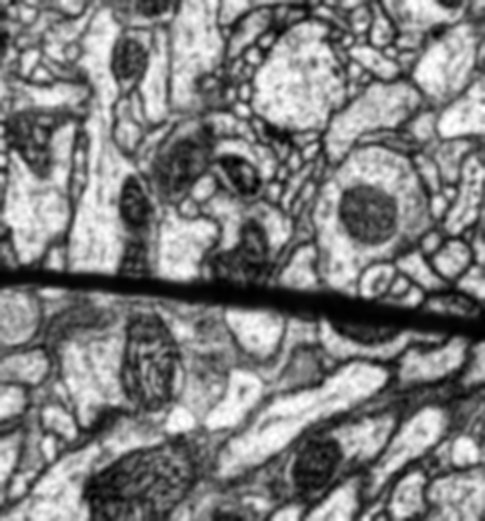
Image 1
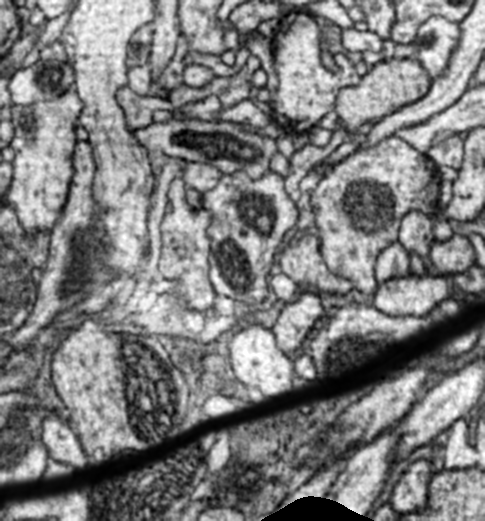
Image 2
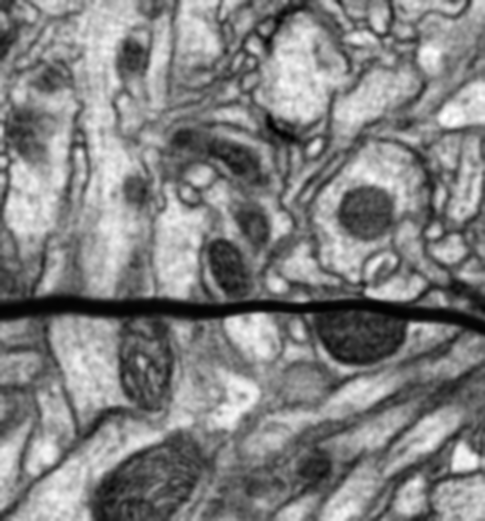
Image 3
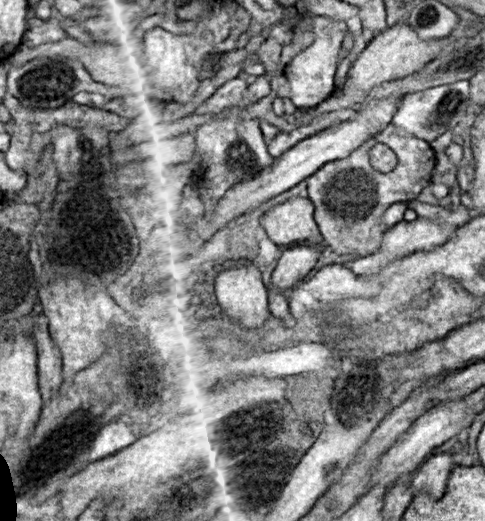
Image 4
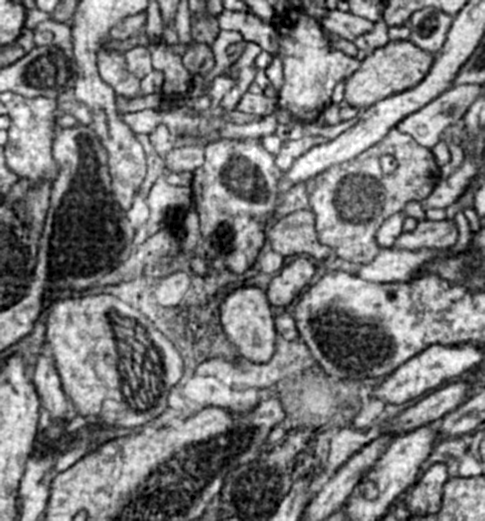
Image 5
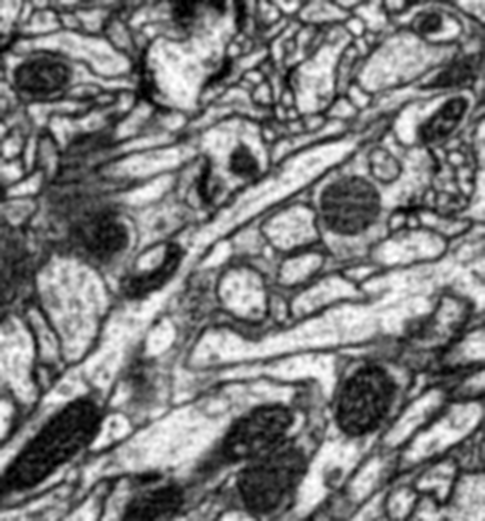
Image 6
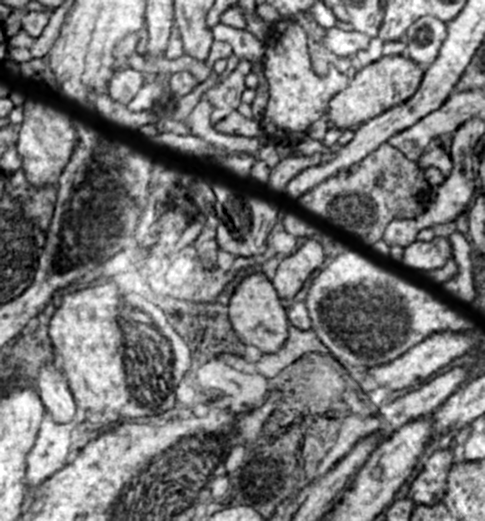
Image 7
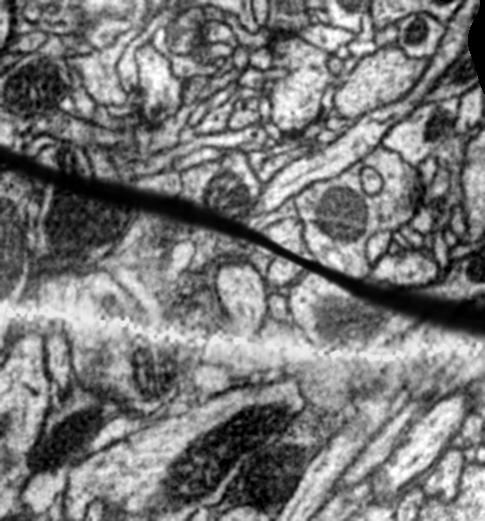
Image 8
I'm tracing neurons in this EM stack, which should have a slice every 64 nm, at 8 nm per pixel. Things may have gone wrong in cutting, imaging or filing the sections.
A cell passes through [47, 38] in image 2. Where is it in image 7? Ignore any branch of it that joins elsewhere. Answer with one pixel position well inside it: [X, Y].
[43, 44]

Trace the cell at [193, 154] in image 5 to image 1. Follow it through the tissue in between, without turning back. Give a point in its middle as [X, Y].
[206, 185]

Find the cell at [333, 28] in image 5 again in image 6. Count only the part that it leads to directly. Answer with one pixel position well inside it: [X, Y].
[319, 12]

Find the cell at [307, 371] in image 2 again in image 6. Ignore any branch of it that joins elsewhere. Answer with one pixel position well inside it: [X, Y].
[280, 310]

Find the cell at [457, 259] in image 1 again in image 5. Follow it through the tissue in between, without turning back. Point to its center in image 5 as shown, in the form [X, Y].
[433, 234]

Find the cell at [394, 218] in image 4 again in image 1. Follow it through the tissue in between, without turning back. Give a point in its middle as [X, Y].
[376, 280]

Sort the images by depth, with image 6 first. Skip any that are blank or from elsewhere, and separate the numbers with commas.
6, 4, 8, 5, 7, 2, 3, 1

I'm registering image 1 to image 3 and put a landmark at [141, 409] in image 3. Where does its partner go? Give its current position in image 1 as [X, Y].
[143, 407]

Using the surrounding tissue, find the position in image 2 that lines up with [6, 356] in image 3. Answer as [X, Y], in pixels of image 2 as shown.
[14, 399]

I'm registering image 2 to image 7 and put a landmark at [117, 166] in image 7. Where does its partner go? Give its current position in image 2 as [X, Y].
[109, 208]

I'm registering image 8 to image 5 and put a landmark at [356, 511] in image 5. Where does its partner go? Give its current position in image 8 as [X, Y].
[370, 499]

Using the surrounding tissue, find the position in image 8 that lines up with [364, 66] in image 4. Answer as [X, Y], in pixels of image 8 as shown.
[351, 88]

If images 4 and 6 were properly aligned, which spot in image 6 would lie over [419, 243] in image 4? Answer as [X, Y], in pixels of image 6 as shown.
[421, 250]

